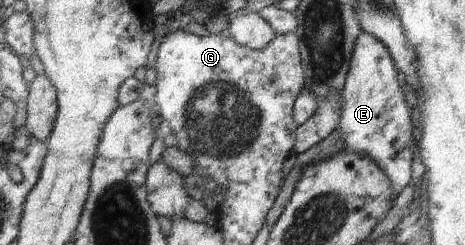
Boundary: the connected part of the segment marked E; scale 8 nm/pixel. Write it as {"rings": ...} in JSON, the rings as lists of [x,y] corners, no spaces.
{"rings":[[[364,32],[357,41],[351,70],[343,89],[343,112],[341,127],[347,149],[368,154],[384,168],[395,183],[397,195],[402,193],[414,179],[417,140],[414,137],[412,109],[400,85],[400,71],[391,49],[383,40],[370,32]]]}

